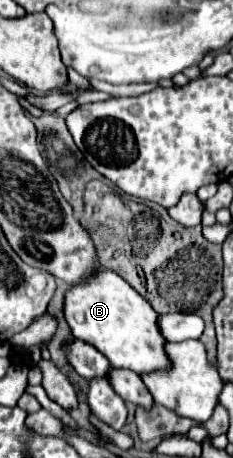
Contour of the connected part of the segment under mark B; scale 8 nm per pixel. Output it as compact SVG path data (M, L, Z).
M98 267L88 281L74 285L66 293L64 315L74 337L102 351L112 367L130 369L138 375L170 369L166 339L158 329L158 313L118 273Z

